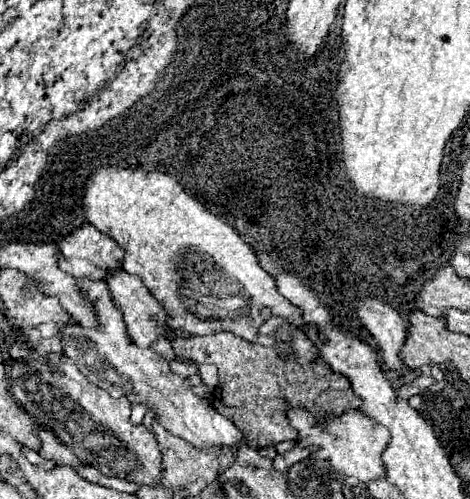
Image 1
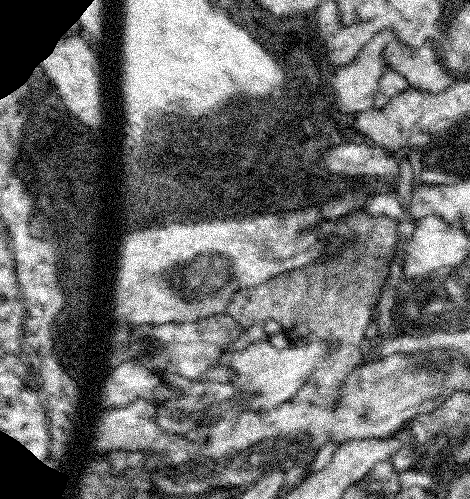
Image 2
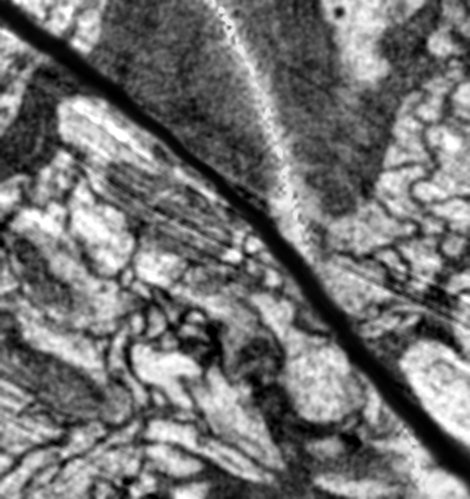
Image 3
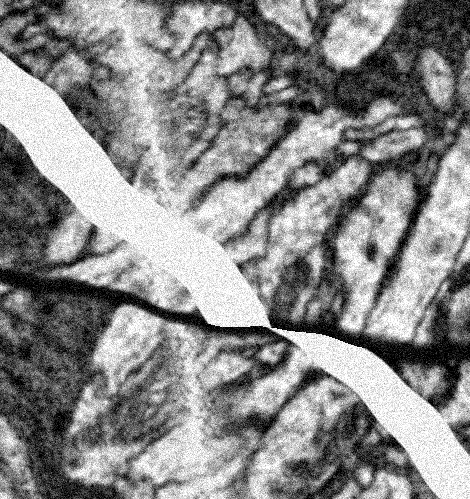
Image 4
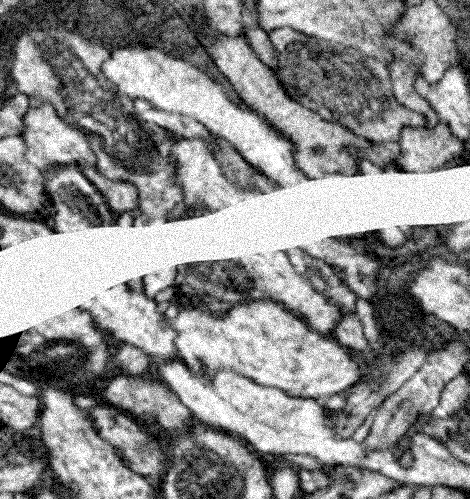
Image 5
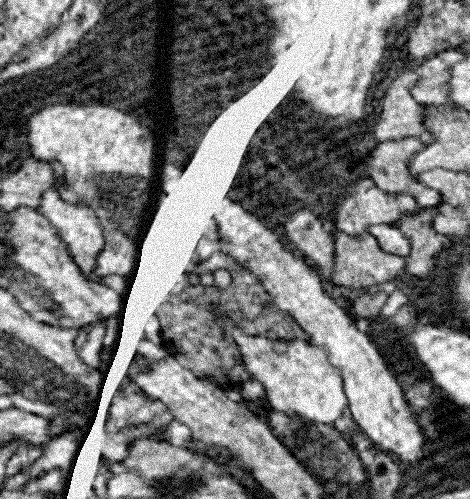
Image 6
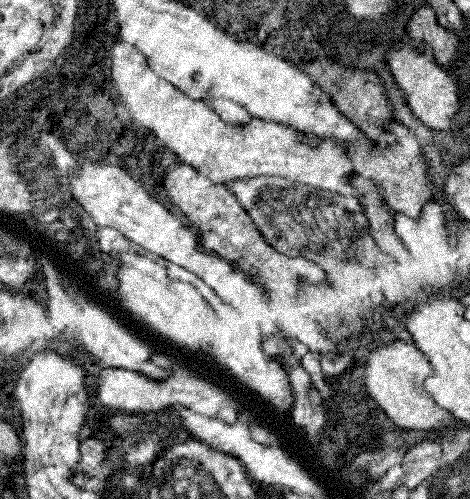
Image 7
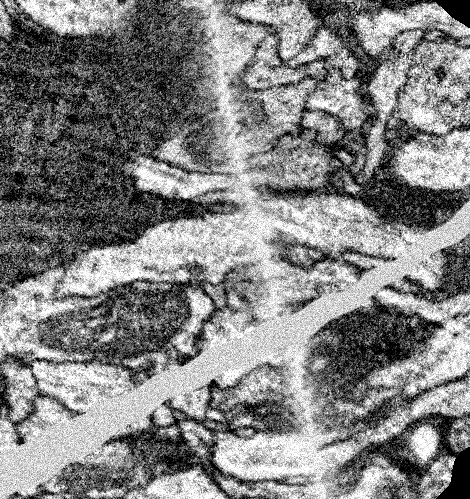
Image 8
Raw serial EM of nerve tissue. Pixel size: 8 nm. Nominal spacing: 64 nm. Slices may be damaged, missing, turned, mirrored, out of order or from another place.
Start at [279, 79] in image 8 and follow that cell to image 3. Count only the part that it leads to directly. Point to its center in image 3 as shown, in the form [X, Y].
[392, 189]

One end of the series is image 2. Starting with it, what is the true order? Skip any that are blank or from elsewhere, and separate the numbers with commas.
2, 1, 6, 3, 8, 4, 5, 7

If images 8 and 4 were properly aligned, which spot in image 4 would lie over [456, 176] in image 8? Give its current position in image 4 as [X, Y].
[392, 13]

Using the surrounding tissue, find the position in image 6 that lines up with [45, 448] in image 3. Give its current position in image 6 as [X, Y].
[15, 434]

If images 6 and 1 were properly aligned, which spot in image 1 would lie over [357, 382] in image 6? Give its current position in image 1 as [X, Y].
[394, 448]

